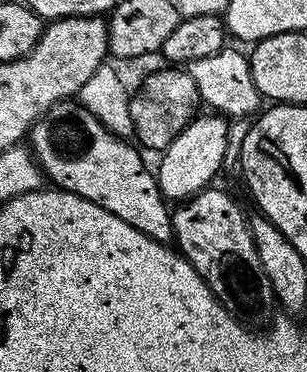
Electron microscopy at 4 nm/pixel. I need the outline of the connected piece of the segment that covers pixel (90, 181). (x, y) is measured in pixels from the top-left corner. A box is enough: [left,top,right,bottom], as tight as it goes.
[28,100,174,244]

